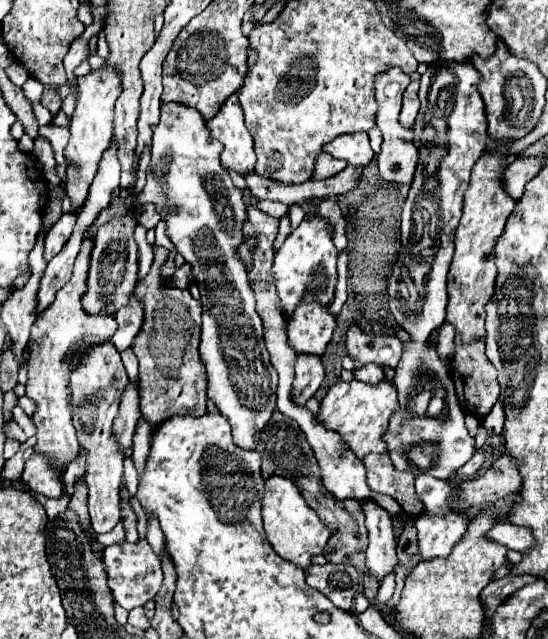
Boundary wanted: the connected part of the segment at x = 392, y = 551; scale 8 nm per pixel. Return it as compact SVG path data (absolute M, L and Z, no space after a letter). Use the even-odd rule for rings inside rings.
M374 499L362 501L362 509L366 513L366 529L370 535L370 545L366 549L366 565L372 573L382 579L384 575L394 571L398 561L396 557L396 537L394 537L394 521L384 507L380 507Z

